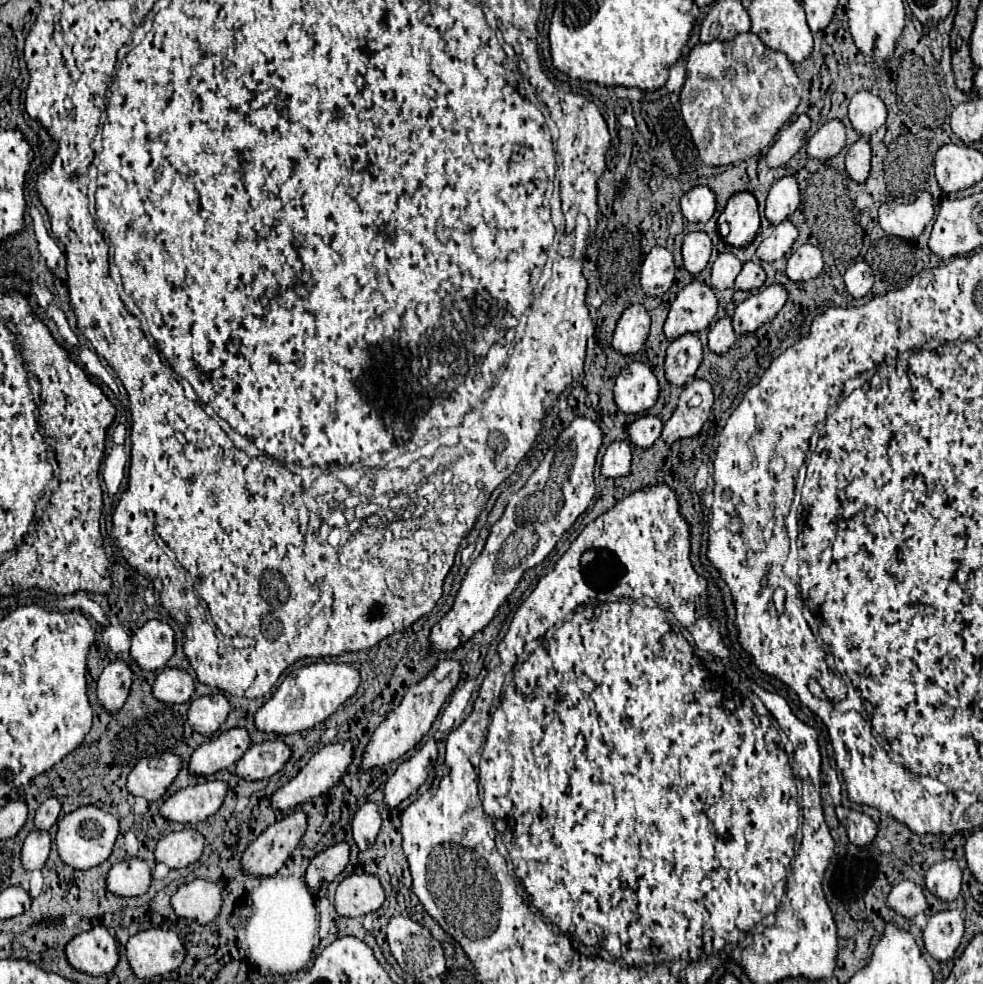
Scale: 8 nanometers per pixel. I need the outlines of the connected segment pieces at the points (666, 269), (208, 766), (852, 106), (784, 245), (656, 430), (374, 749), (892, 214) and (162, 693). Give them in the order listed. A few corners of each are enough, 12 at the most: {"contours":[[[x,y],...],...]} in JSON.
{"contours":[[[653,247],[641,267],[647,297],[669,291],[675,279],[671,251]],[[229,729],[199,745],[191,775],[231,767],[249,747],[245,729]],[[871,91],[855,93],[849,121],[861,137],[885,125],[887,109]],[[791,221],[773,227],[757,247],[759,261],[777,261],[797,239]],[[643,415],[629,425],[637,447],[651,447],[661,437],[663,423]],[[445,659],[373,731],[361,771],[403,757],[429,731],[461,673]],[[923,191],[909,205],[879,207],[879,227],[913,239],[933,219],[933,197]],[[165,667],[153,683],[153,697],[185,703],[195,685],[191,675]]]}

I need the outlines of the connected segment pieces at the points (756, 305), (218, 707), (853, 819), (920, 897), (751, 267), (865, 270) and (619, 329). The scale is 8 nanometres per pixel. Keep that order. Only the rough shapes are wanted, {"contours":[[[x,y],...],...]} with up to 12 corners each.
{"contours":[[[783,285],[763,287],[733,313],[737,335],[771,321],[787,301]],[[223,695],[191,701],[187,723],[201,735],[227,719]],[[837,807],[853,845],[873,843],[877,825],[855,809]],[[913,881],[891,889],[887,907],[911,921],[927,909],[923,889]],[[749,261],[735,289],[753,291],[765,283],[763,267]],[[865,261],[847,269],[843,281],[851,297],[871,291],[873,271]],[[629,305],[617,321],[611,347],[635,355],[647,341],[649,315]]]}

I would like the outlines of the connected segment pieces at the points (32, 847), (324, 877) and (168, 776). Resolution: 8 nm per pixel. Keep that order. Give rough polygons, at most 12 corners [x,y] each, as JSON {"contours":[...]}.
{"contours":[[[33,829],[21,847],[25,871],[41,869],[49,857],[47,831]],[[337,843],[315,855],[305,883],[329,885],[349,863],[349,845]],[[173,753],[143,759],[127,777],[127,791],[157,801],[177,777]]]}

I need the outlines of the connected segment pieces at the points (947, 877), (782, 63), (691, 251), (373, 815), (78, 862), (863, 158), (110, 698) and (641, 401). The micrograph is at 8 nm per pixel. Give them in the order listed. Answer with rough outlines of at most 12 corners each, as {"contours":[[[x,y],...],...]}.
{"contours":[[[955,859],[935,863],[925,887],[941,901],[955,901],[961,869]],[[749,31],[695,45],[679,99],[701,161],[749,159],[801,101]],[[693,231],[683,241],[683,265],[691,275],[707,267],[711,239]],[[369,801],[351,823],[359,851],[375,843],[381,817]],[[99,807],[59,821],[59,857],[87,871],[107,861],[119,821]],[[859,139],[847,151],[847,175],[865,183],[871,145]],[[123,661],[103,669],[95,693],[107,713],[123,707],[133,675]],[[643,361],[617,375],[613,399],[623,413],[655,405],[659,383]]]}

